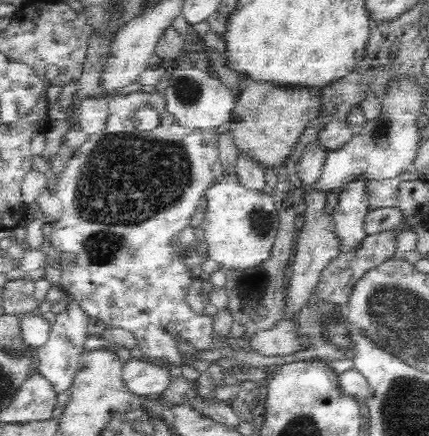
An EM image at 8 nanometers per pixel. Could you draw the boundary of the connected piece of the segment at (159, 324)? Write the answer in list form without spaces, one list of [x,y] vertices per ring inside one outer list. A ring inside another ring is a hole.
[[[131,92],[131,94],[119,94],[111,95],[106,98],[108,104],[108,117],[106,118],[106,125],[99,134],[88,139],[80,146],[70,159],[66,162],[63,172],[58,175],[56,190],[54,190],[57,198],[61,201],[62,209],[60,211],[60,218],[57,222],[51,225],[51,246],[53,250],[57,252],[57,258],[59,254],[73,254],[77,260],[75,264],[77,266],[60,266],[61,262],[56,261],[56,267],[61,272],[60,286],[65,293],[69,293],[75,304],[77,304],[81,310],[89,315],[96,316],[99,320],[102,320],[108,328],[121,328],[133,333],[133,336],[137,339],[137,347],[143,353],[146,360],[151,362],[160,363],[166,366],[167,364],[178,365],[182,367],[181,357],[175,348],[175,339],[177,337],[185,337],[191,345],[201,350],[215,350],[215,348],[223,348],[229,340],[229,335],[223,336],[223,338],[215,338],[213,336],[213,321],[214,316],[210,316],[204,311],[202,314],[195,312],[191,309],[190,305],[185,301],[187,294],[189,294],[189,288],[191,288],[192,278],[186,273],[186,266],[183,263],[183,255],[181,254],[178,243],[171,245],[171,241],[176,240],[179,233],[187,226],[190,226],[190,220],[193,213],[197,210],[198,205],[201,204],[204,199],[205,190],[211,188],[213,184],[216,184],[221,176],[225,173],[223,166],[217,156],[217,142],[215,142],[215,132],[209,132],[209,156],[205,160],[205,144],[203,148],[195,148],[195,142],[199,144],[199,140],[195,140],[195,136],[187,133],[187,130],[178,124],[174,116],[167,110],[166,100],[163,93],[153,92],[151,94],[145,94],[145,92]],[[143,108],[152,108],[157,113],[158,125],[155,129],[150,131],[141,131],[137,127],[137,121],[135,121],[135,114]],[[185,140],[193,140],[191,144],[187,144]]]

